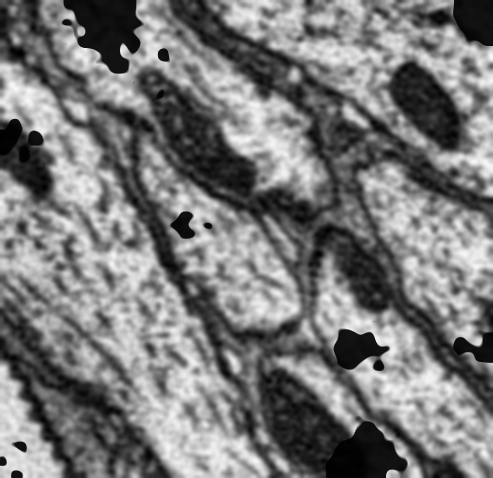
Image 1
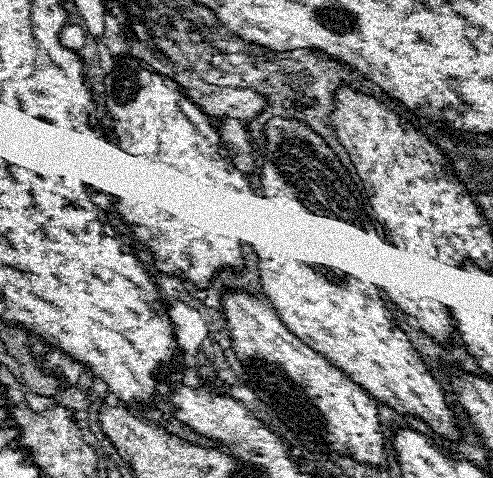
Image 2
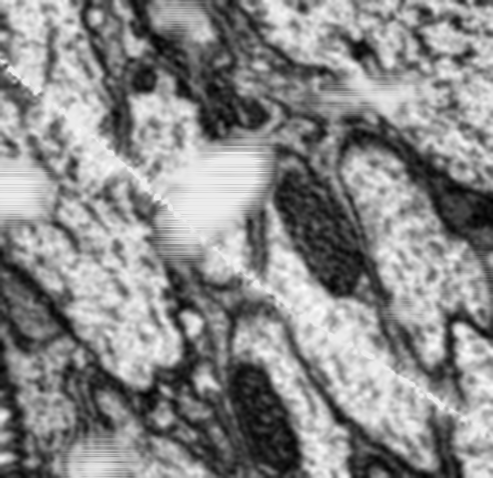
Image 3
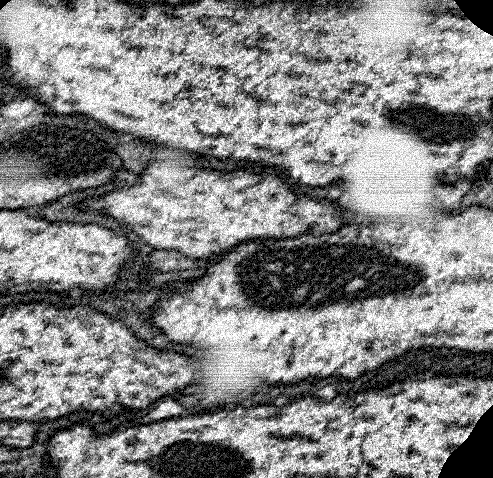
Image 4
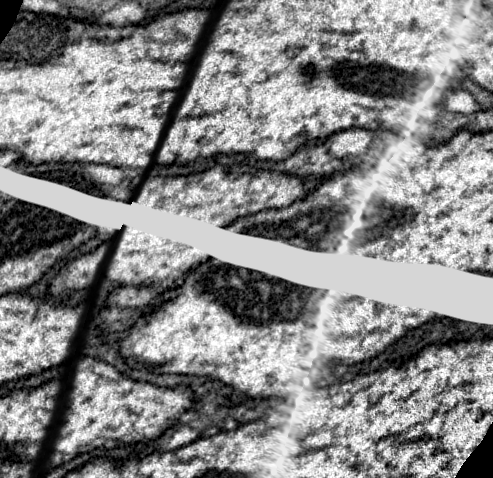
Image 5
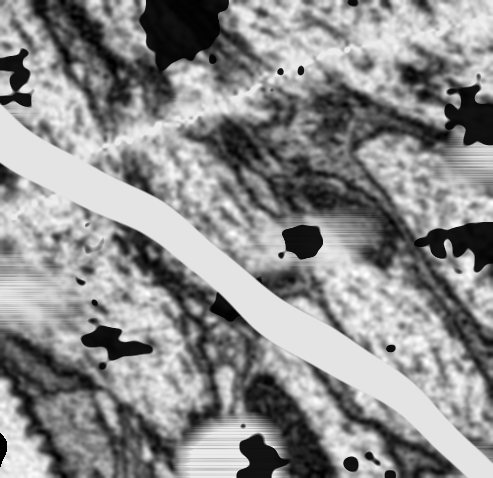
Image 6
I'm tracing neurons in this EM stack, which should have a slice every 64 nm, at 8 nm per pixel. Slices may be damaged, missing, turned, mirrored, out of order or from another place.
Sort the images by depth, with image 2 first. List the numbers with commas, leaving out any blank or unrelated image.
2, 3, 6, 1, 4, 5

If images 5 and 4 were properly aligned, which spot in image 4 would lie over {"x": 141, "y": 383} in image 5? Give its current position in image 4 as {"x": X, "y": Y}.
{"x": 142, "y": 348}

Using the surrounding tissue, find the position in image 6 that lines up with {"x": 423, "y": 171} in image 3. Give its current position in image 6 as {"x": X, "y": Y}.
{"x": 429, "y": 130}

